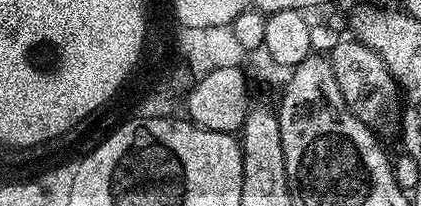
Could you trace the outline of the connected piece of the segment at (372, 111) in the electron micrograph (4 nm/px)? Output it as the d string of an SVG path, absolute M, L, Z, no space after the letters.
M358 39L339 41L329 52L329 60L333 67L333 75L337 75L337 87L341 87L341 95L345 95L345 103L351 108L351 113L370 125L376 131L387 129L396 124L397 110L401 105L401 90L396 85L393 75L385 67L381 55L373 51Z

